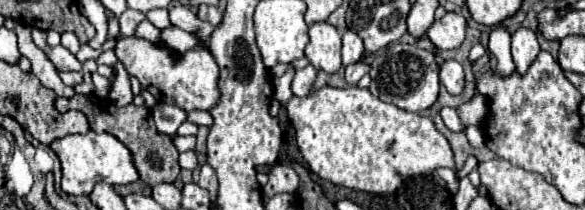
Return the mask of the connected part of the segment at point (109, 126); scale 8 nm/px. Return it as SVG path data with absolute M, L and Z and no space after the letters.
M74 95L70 99L64 99L64 97L58 97L56 99L56 109L60 113L66 113L70 109L78 109L82 111L88 121L90 121L90 129L94 129L96 133L102 133L102 131L108 131L112 133L114 137L118 137L134 155L134 165L140 173L140 179L144 183L148 183L150 187L156 187L156 183L174 183L180 169L178 169L178 149L174 147L172 143L172 137L170 135L164 135L164 133L158 133L156 127L154 127L154 121L152 121L152 113L150 109L146 107L136 107L136 105L126 105L126 107L116 107L112 105L110 101L104 99L104 103L96 97L96 95Z

